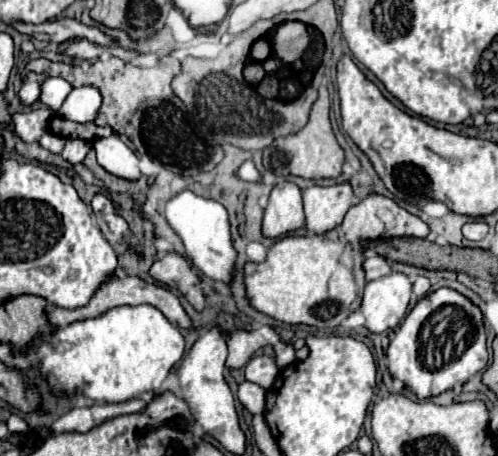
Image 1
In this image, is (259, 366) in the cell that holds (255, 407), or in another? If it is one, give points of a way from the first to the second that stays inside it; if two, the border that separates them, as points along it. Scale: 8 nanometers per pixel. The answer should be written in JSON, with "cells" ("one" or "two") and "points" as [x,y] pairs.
{"cells":"two","points":[[246,379],[250,380],[251,382],[254,382],[255,384],[259,384],[259,386],[262,386],[268,393]]}

